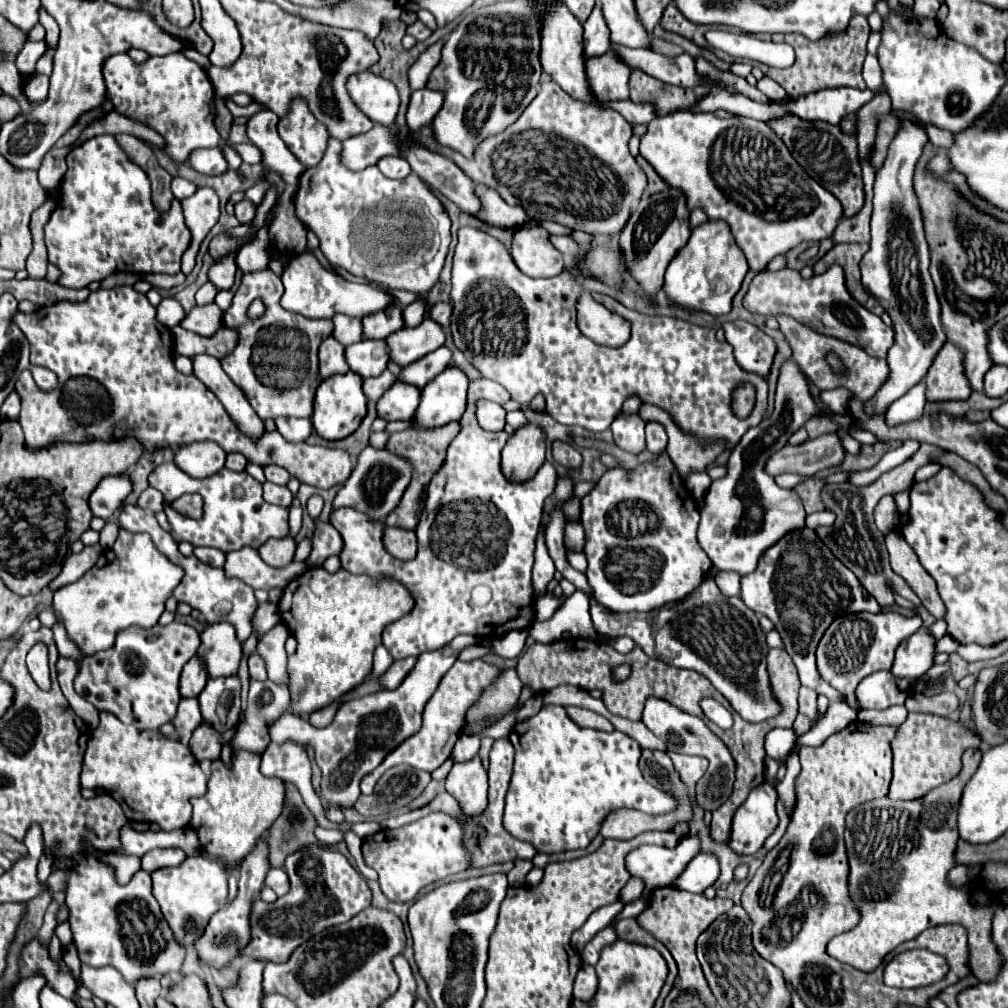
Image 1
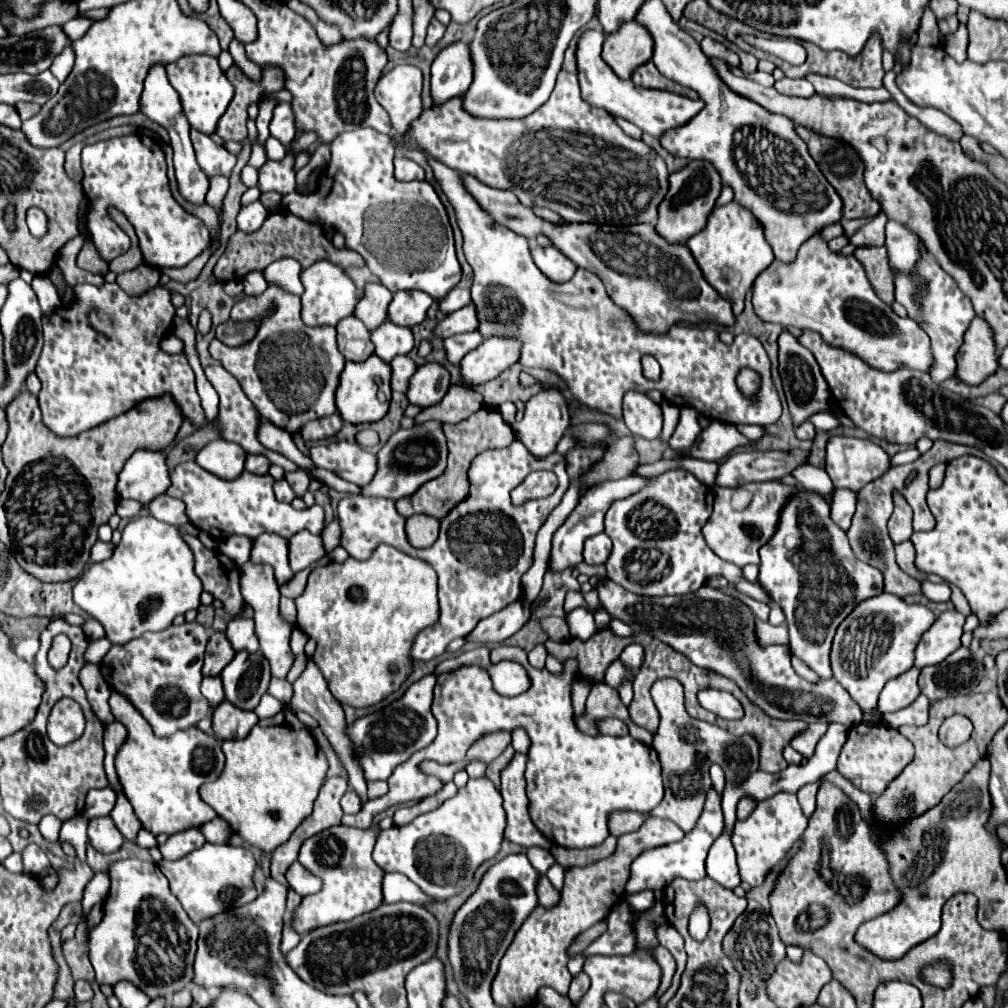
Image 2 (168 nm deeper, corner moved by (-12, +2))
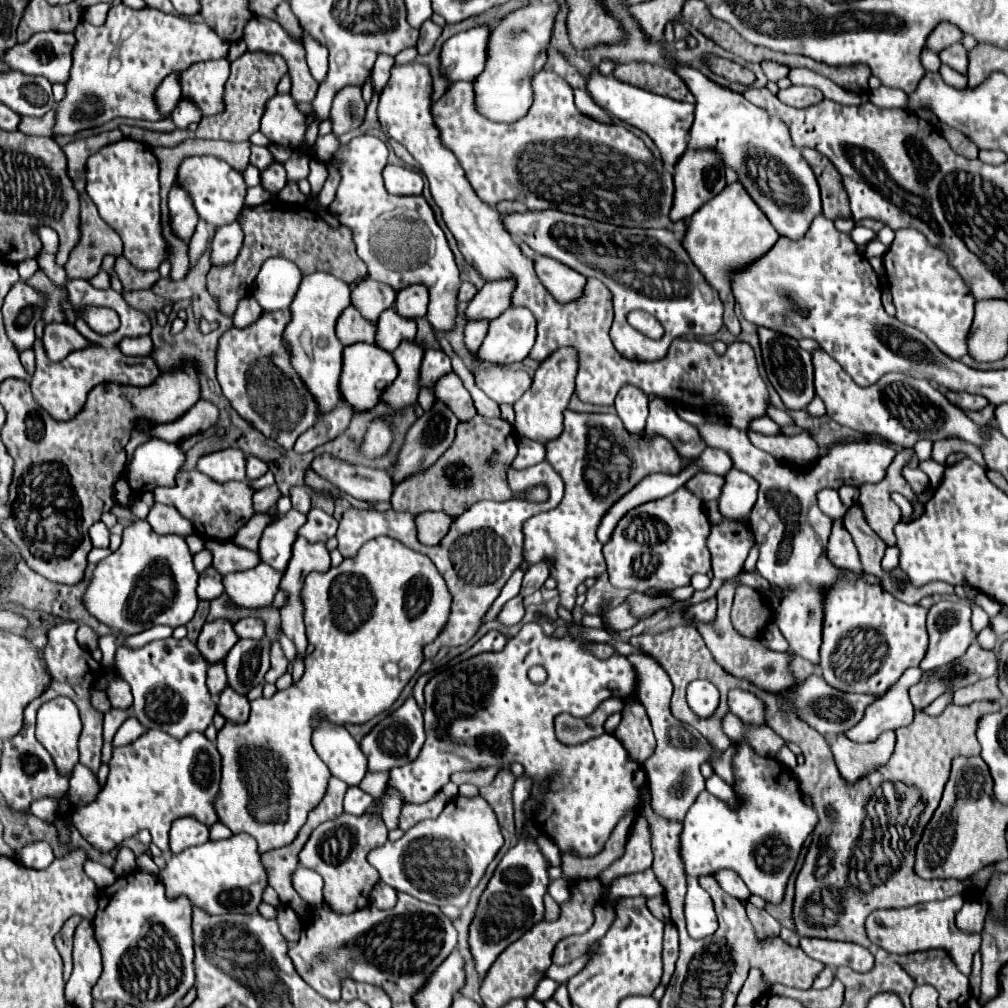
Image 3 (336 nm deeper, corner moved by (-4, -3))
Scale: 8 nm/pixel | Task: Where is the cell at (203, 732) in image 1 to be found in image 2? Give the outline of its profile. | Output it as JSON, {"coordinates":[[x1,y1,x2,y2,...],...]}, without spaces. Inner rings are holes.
{"coordinates":[[223,701,213,711,213,735,221,741,243,739,245,735,249,735,257,721,259,719,253,711,243,711,233,707,229,701]]}

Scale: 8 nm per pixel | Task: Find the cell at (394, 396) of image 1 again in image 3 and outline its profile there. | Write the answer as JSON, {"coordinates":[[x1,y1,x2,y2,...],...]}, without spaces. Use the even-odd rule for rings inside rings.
{"coordinates":[[427,350,421,364,421,386,433,386,443,374,451,372,451,360,443,350]]}

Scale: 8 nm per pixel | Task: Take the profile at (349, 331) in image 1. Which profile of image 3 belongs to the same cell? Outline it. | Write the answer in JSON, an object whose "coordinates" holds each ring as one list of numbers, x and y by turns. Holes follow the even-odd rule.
{"coordinates":[[365,278,351,294,351,302,361,310,361,314,369,320,377,320,379,314,395,304,397,292,389,284,381,284,377,280]]}

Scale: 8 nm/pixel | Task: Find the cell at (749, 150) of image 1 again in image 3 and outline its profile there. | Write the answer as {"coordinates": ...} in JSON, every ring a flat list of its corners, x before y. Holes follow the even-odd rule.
{"coordinates":[[679,66,677,74,685,80,697,100,689,148,717,150,725,164,737,170,741,184,765,212,775,230,781,236,799,240,811,220,821,214,821,198,815,174,795,148,787,124,745,100,743,94,717,86,689,66]]}

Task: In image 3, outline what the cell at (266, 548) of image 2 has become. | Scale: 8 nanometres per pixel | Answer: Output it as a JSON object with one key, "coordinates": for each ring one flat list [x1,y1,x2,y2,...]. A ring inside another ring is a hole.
{"coordinates":[[289,510,279,520,269,524,259,542,261,560,273,566,275,570,283,572,291,558,291,546,303,524,305,524,305,516,297,510]]}

